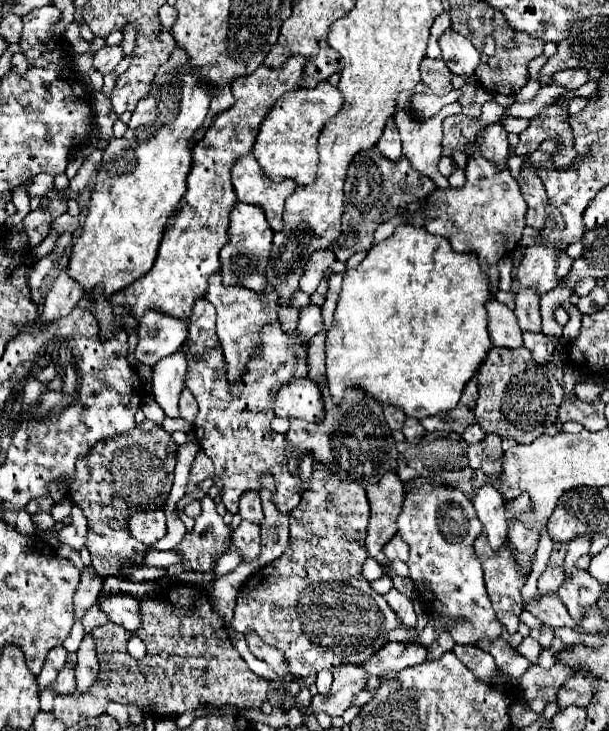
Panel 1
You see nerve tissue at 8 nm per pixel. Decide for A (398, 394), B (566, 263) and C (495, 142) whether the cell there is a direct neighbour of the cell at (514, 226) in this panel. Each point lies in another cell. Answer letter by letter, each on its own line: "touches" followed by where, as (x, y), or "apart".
A: touches (464, 251)
B: apart
C: touches (486, 157)

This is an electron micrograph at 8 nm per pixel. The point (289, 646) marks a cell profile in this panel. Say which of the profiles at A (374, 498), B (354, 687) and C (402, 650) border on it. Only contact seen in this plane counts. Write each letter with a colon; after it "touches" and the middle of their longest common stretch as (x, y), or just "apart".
A: touches (368, 521)
B: touches (346, 665)
C: touches (374, 654)

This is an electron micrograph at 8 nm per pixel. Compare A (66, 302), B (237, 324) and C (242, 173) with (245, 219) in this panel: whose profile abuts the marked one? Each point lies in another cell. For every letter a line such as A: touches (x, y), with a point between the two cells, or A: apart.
A: apart
B: touches (240, 287)
C: touches (266, 219)

